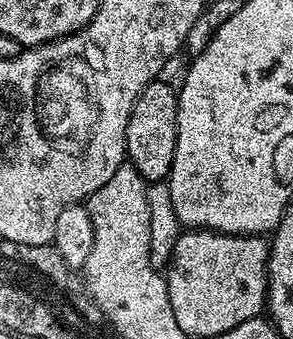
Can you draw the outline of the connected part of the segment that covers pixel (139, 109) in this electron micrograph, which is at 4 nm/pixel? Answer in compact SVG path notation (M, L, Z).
M163 80L148 83L144 92L132 108L126 133L126 156L129 165L140 172L147 183L160 182L170 177L172 160L176 152L176 132L178 131L178 96L175 87L170 87Z

